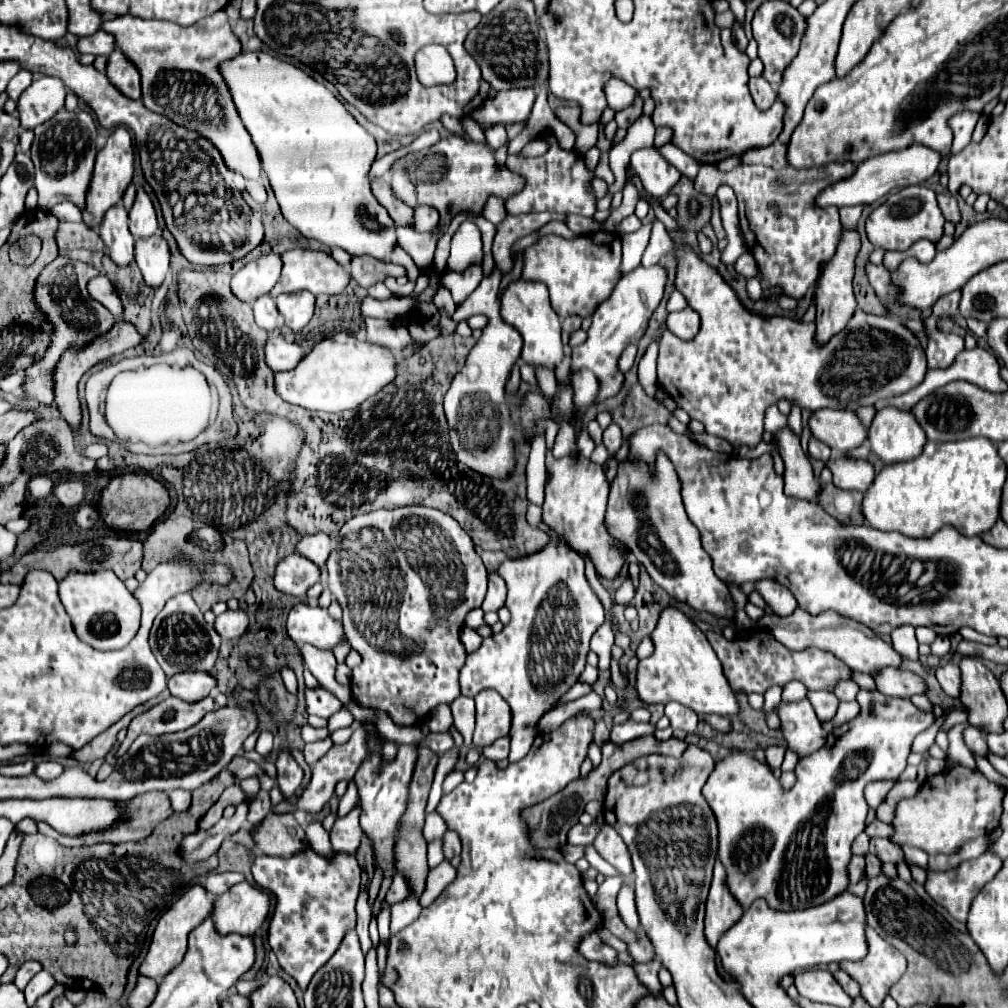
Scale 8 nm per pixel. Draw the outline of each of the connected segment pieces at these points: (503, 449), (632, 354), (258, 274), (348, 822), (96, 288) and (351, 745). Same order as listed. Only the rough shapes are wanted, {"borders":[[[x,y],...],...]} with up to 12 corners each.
{"borders":[[[493,267],[452,316],[489,317],[445,395],[457,461],[489,479],[515,467],[505,383],[523,347],[503,323]],[[629,345],[618,361],[618,368],[626,373],[632,368],[636,355],[636,345]],[[277,253],[251,261],[231,277],[231,293],[253,305],[277,283]],[[361,801],[355,811],[335,821],[331,845],[355,853],[363,835],[359,827]],[[105,275],[89,279],[91,299],[105,305],[115,317],[121,301]],[[353,723],[353,735],[333,745],[313,767],[313,777],[295,805],[277,813],[319,811],[339,781],[351,781],[367,747],[367,729]]]}

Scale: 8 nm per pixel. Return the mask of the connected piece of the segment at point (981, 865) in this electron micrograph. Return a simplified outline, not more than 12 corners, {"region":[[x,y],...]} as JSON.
{"region":[[983,853],[947,871],[927,867],[925,891],[967,923],[1001,861]]}

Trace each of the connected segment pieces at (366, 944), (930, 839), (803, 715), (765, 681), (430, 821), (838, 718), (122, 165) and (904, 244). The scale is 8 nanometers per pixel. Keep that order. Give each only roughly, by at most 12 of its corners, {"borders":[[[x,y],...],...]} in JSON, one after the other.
{"borders":[[[363,871],[363,891],[359,893],[357,935],[363,953],[371,949],[369,939],[371,905],[369,875]],[[963,765],[899,801],[891,841],[949,855],[999,827],[1005,791]],[[809,699],[779,703],[787,747],[805,759],[825,745]],[[769,631],[707,639],[747,695],[791,679],[831,691],[849,667],[821,649],[791,651]],[[437,813],[427,815],[423,833],[441,839],[447,825]],[[856,700],[839,703],[837,713],[822,723],[827,733],[853,720],[859,714]],[[119,127],[97,153],[87,209],[91,229],[133,177],[131,133]],[[913,185],[869,215],[875,247],[907,251],[943,235],[935,193]]]}

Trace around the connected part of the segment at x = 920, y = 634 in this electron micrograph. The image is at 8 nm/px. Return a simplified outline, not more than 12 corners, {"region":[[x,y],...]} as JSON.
{"region":[[917,627],[919,644],[930,645],[937,634],[930,627]]}

